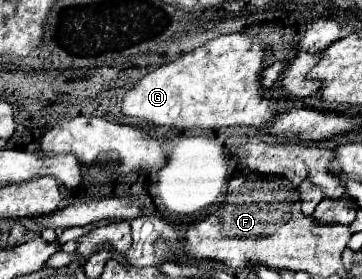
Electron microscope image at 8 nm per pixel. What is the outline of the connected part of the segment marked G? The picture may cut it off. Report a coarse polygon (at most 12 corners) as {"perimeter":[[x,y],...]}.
{"perimeter":[[246,34],[144,76],[122,114],[156,126],[268,126],[268,56]]}

